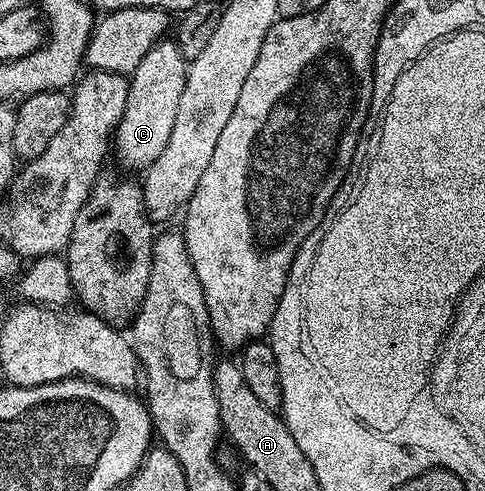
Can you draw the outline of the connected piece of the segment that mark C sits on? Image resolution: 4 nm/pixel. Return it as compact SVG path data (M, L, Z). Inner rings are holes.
M161 40L137 64L129 75L127 104L118 121L118 158L130 170L145 171L168 148L168 136L176 125L176 112L180 109L180 96L184 96L187 59L183 58L177 41Z

